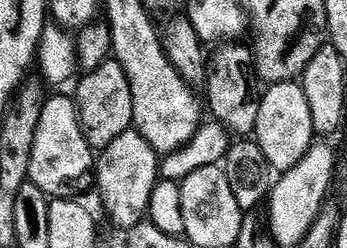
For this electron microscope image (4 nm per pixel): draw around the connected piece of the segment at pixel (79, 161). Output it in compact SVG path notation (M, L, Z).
M71 95L45 99L30 158L29 181L47 192L49 197L60 198L65 193L76 194L79 188L90 184L89 176L93 168L94 150L80 129L80 114L76 111L75 99Z

